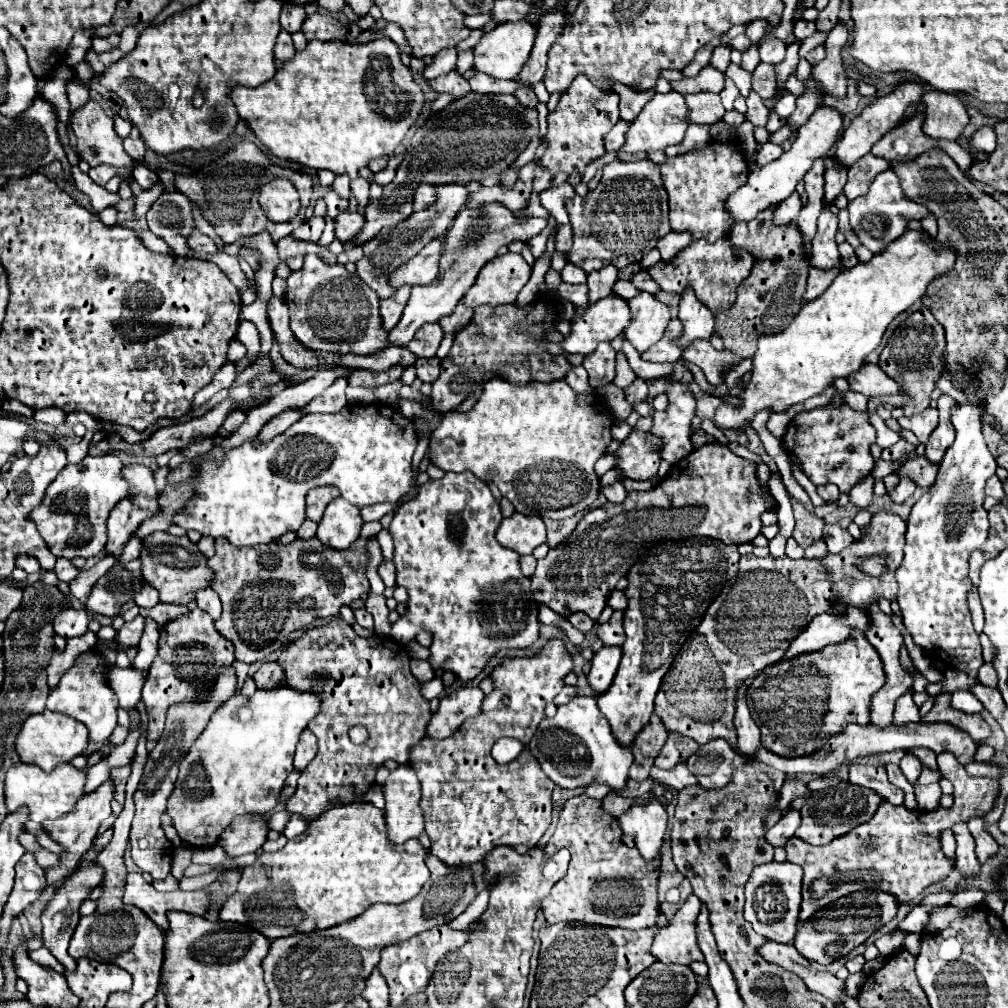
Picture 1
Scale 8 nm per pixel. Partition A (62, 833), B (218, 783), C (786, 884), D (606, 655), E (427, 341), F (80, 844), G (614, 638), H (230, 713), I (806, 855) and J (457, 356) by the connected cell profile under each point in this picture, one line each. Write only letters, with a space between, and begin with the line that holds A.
A F
B H
C
D
E
G
I
J

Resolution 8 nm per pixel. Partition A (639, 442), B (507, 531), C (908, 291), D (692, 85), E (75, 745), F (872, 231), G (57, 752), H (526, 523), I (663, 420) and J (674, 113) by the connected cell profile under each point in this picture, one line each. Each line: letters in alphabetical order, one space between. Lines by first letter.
A
B H
C
D
E G
F
I
J

